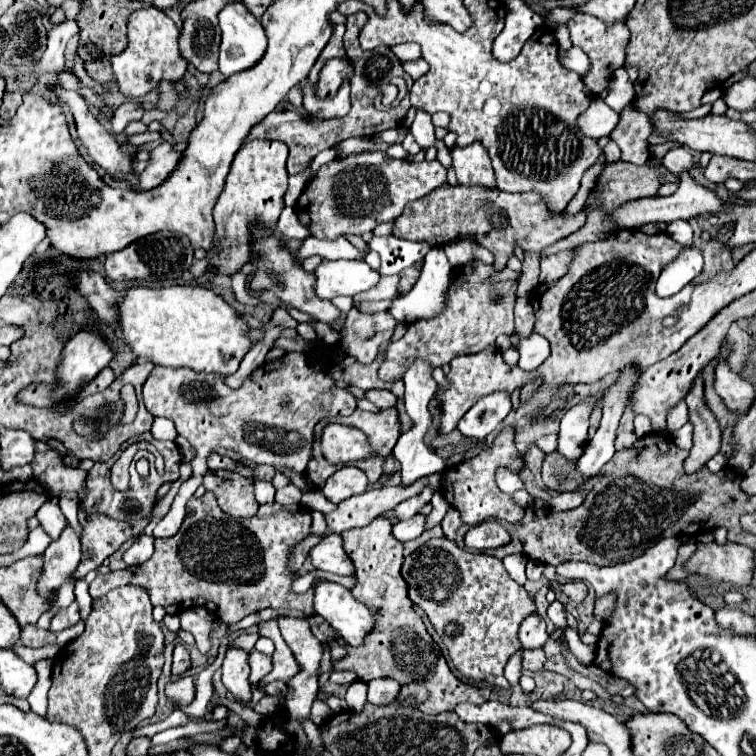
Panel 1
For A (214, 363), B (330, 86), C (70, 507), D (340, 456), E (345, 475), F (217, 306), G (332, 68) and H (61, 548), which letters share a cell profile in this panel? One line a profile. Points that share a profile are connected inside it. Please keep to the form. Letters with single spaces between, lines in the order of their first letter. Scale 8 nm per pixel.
A F
B G
C
D
E
H

